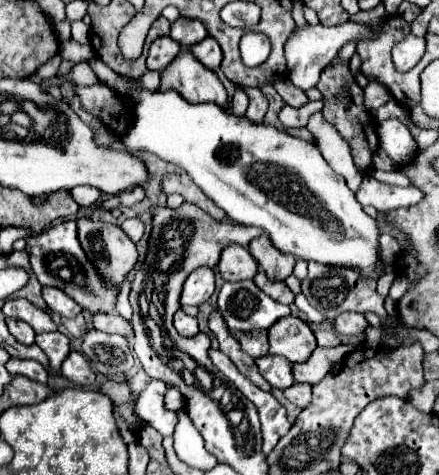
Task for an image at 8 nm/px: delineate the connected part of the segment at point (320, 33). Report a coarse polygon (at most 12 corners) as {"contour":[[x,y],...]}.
{"contour":[[378,25],[296,27],[284,43],[288,79],[302,91],[350,39]]}

